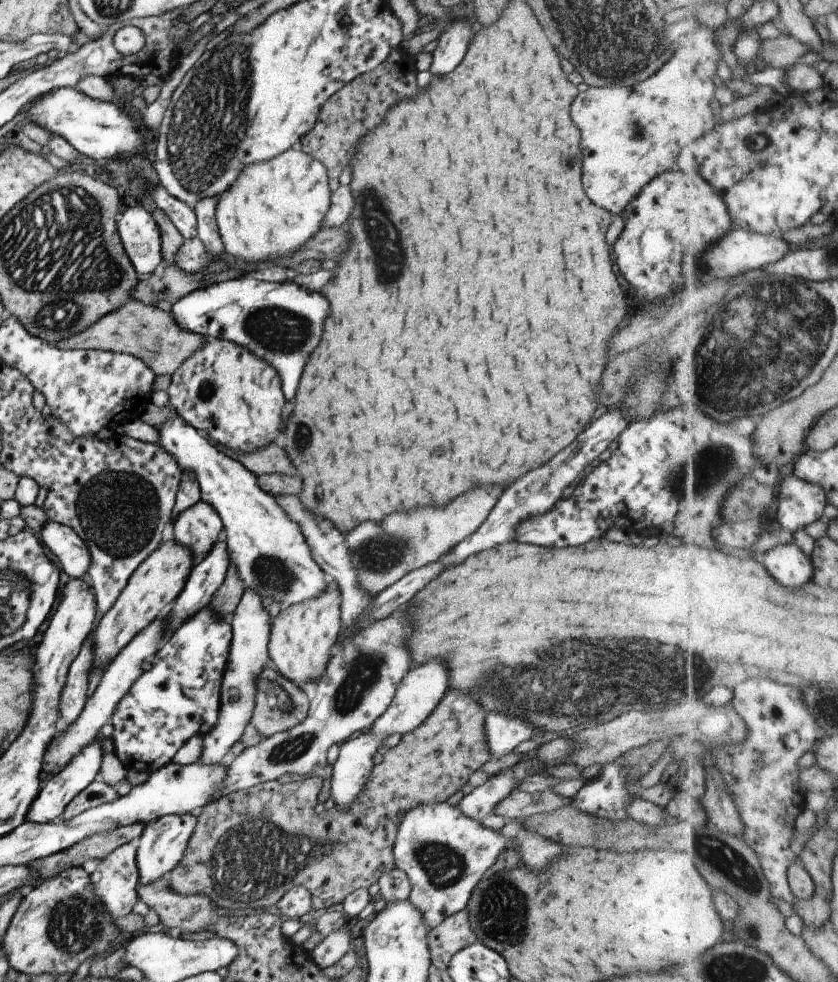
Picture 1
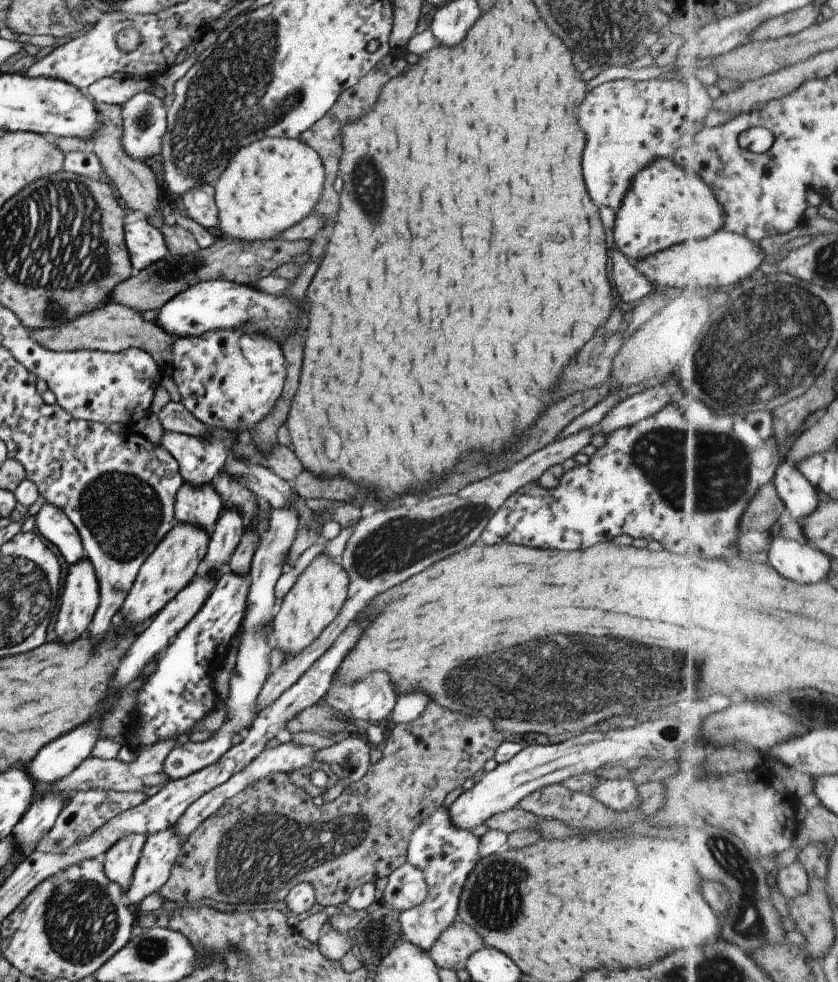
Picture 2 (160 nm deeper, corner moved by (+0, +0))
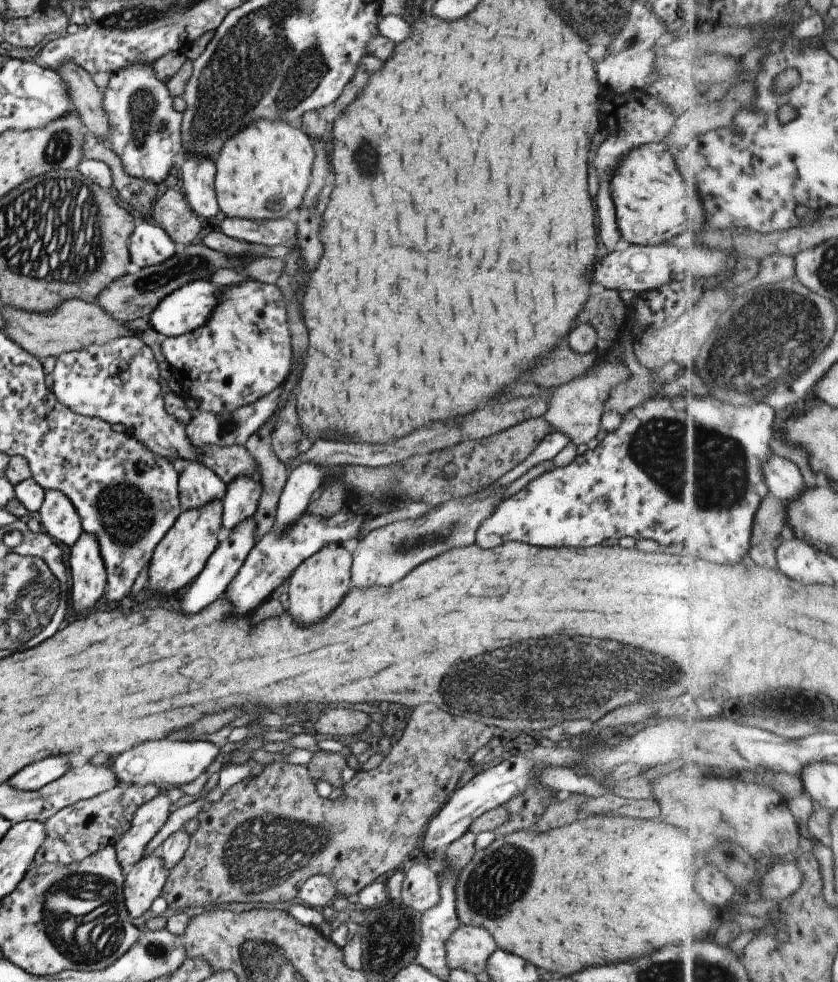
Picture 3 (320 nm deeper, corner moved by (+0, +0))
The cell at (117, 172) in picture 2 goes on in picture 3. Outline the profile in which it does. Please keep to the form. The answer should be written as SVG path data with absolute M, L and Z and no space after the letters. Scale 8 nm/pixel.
M64 61L57 73L66 83L71 103L76 113L90 131L99 140L109 135L109 120L103 109L103 94L94 83L92 75L72 61Z

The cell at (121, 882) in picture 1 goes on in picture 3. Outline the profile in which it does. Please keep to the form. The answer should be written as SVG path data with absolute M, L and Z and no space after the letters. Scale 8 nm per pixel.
M160 790L134 813L130 830L115 844L117 859L125 871L141 860L146 844L166 825L172 816L170 806L172 800Z

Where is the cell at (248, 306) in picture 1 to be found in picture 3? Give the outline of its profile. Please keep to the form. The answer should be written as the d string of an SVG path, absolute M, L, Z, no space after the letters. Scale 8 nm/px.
M197 280L186 283L174 292L166 295L150 313L148 321L153 326L152 334L164 334L165 337L177 337L196 330L205 323L217 307L221 290L208 280Z

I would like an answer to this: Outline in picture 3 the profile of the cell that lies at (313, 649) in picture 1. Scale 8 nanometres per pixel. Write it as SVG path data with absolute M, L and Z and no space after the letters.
M337 542L326 543L318 552L301 562L290 575L288 612L302 624L314 624L329 615L332 609L346 596L351 582L353 554L347 545Z

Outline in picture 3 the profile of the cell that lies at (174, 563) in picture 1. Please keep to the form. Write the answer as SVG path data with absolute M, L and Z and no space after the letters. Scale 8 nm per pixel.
M223 498L208 501L201 507L183 510L158 543L149 560L149 589L162 595L180 592L204 570L219 543L223 528Z

